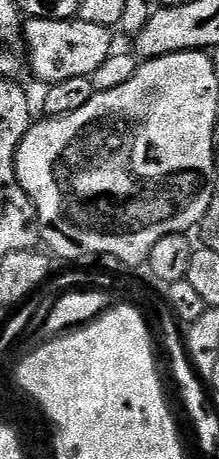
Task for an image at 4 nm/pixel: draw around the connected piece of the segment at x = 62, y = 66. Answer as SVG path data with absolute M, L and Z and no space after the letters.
M33 17L25 21L22 31L29 71L48 86L66 81L68 78L91 77L114 48L114 34L111 29L86 23L79 18L50 20Z

